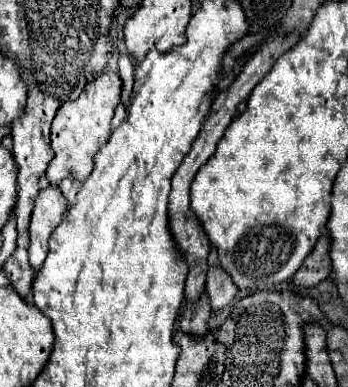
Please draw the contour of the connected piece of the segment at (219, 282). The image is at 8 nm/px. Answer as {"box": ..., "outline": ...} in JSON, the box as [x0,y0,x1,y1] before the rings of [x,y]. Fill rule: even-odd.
{"box":[205,249,237,309],"outline":[[[211,249],[209,253],[209,273],[207,273],[207,285],[205,285],[205,293],[209,297],[211,309],[223,309],[225,305],[229,305],[235,295],[237,295],[237,287],[231,281],[231,277],[221,269],[219,261],[217,261],[217,253],[215,249]]]}

